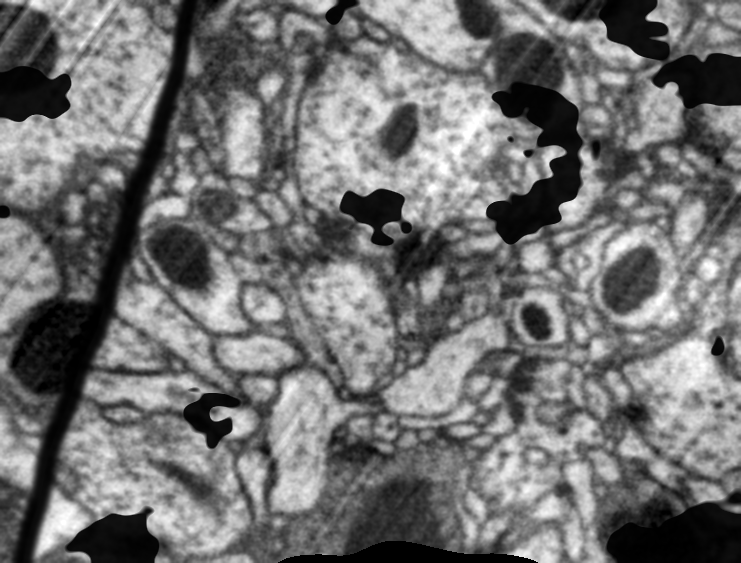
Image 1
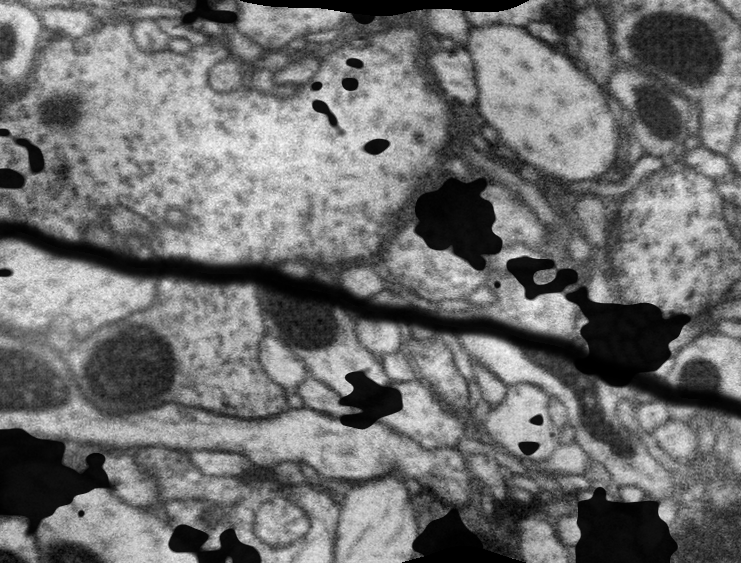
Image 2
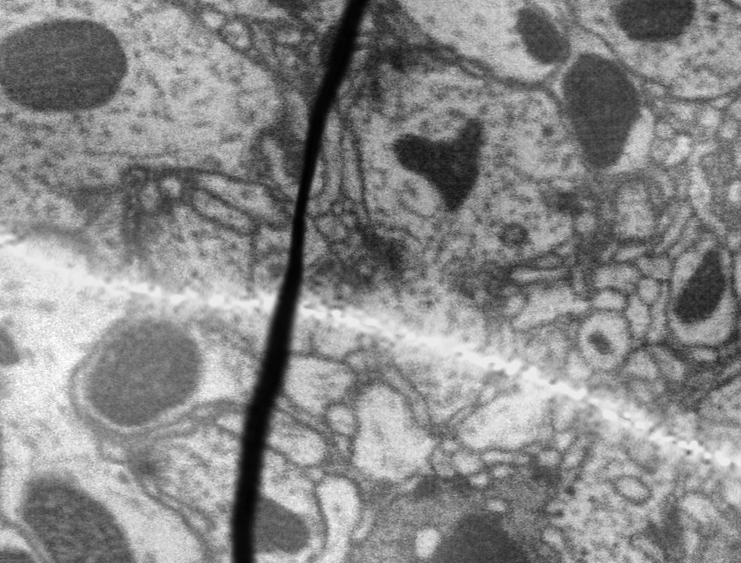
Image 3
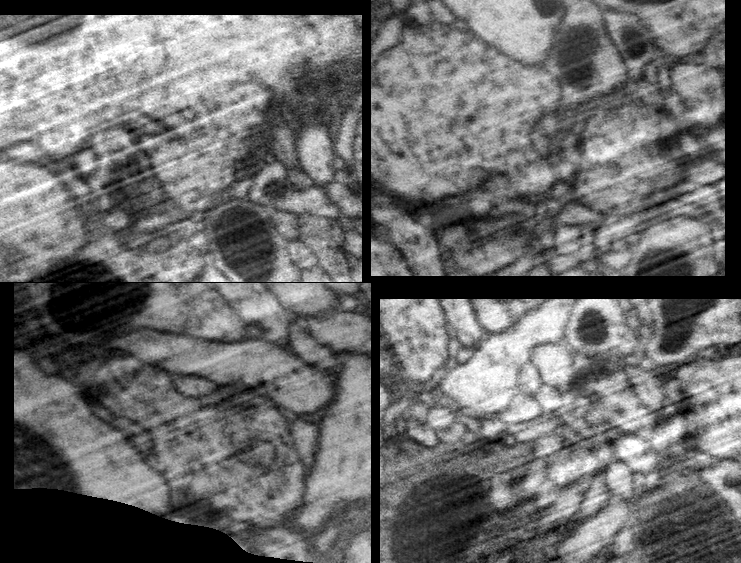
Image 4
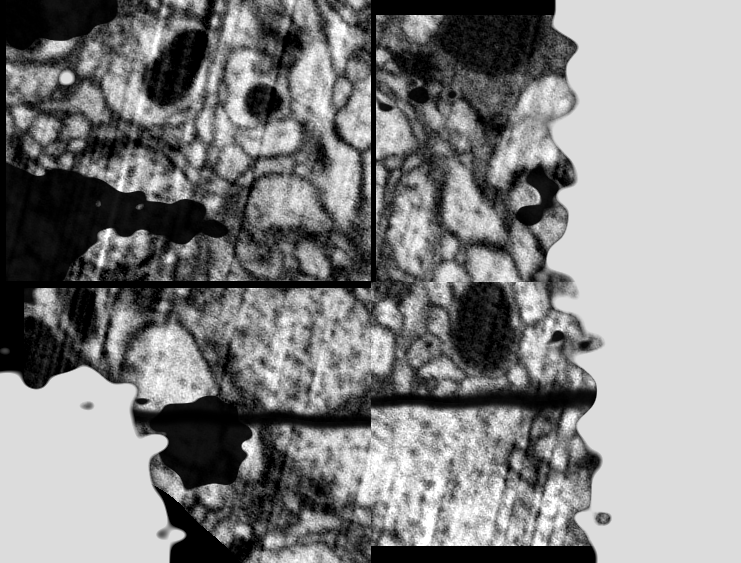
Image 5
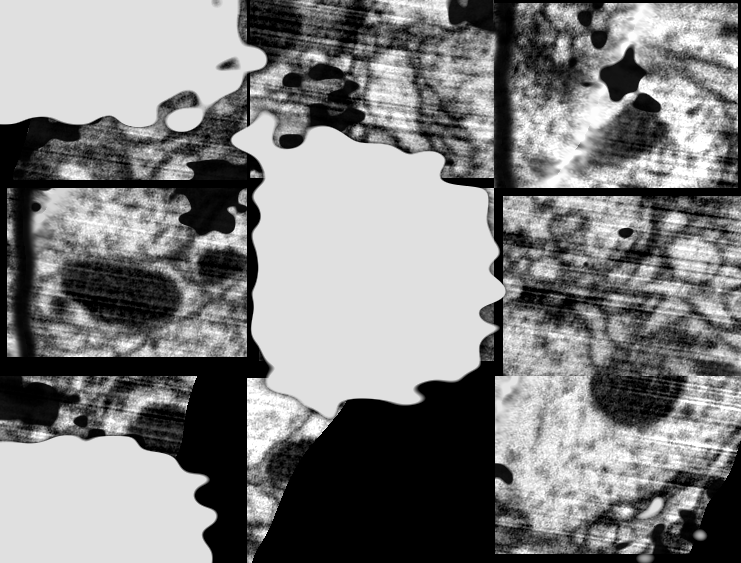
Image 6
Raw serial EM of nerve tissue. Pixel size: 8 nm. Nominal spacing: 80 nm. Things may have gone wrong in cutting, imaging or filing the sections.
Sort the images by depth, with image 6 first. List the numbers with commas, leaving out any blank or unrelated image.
6, 3, 1, 4, 5, 2

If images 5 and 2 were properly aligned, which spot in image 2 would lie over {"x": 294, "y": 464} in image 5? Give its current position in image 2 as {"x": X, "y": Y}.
{"x": 393, "y": 85}

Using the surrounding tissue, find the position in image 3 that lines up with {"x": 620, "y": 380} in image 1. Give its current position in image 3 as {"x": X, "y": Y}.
{"x": 682, "y": 410}

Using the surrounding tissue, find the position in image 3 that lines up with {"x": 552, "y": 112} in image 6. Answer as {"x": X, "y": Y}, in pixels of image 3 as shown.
{"x": 399, "y": 230}

